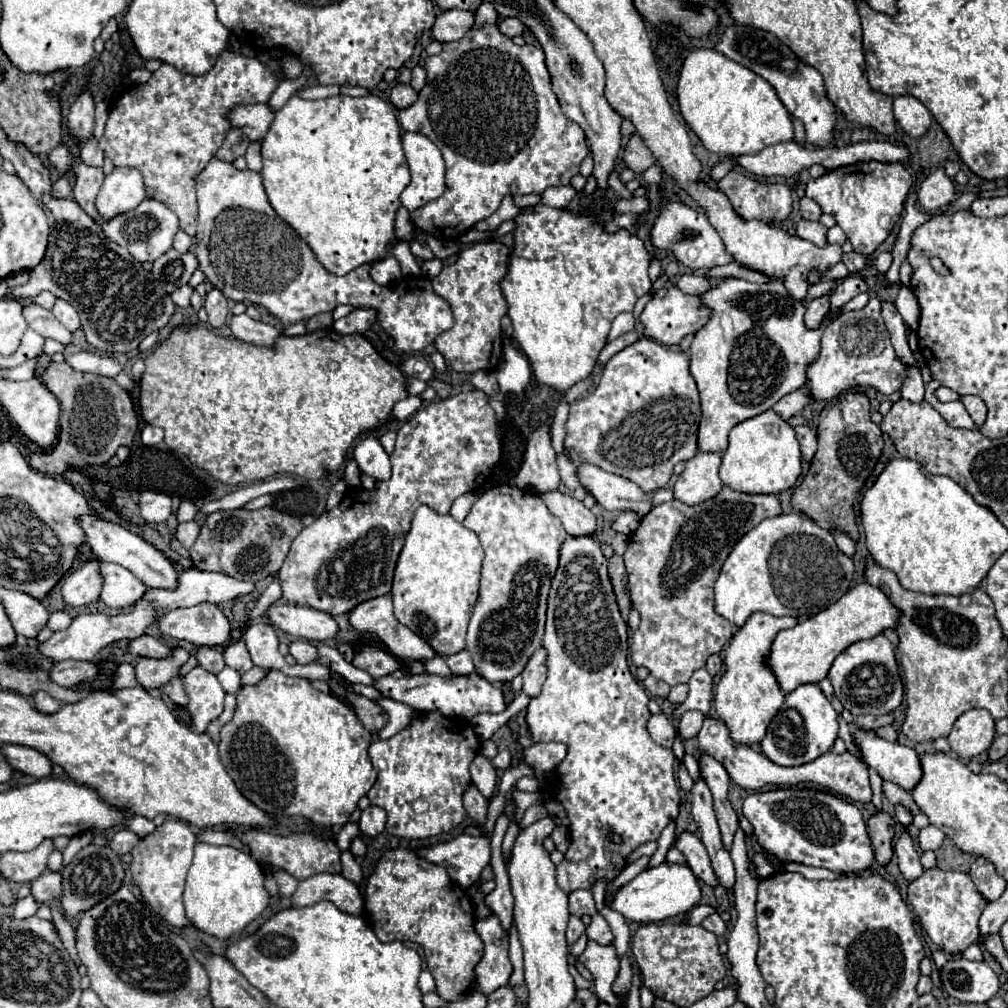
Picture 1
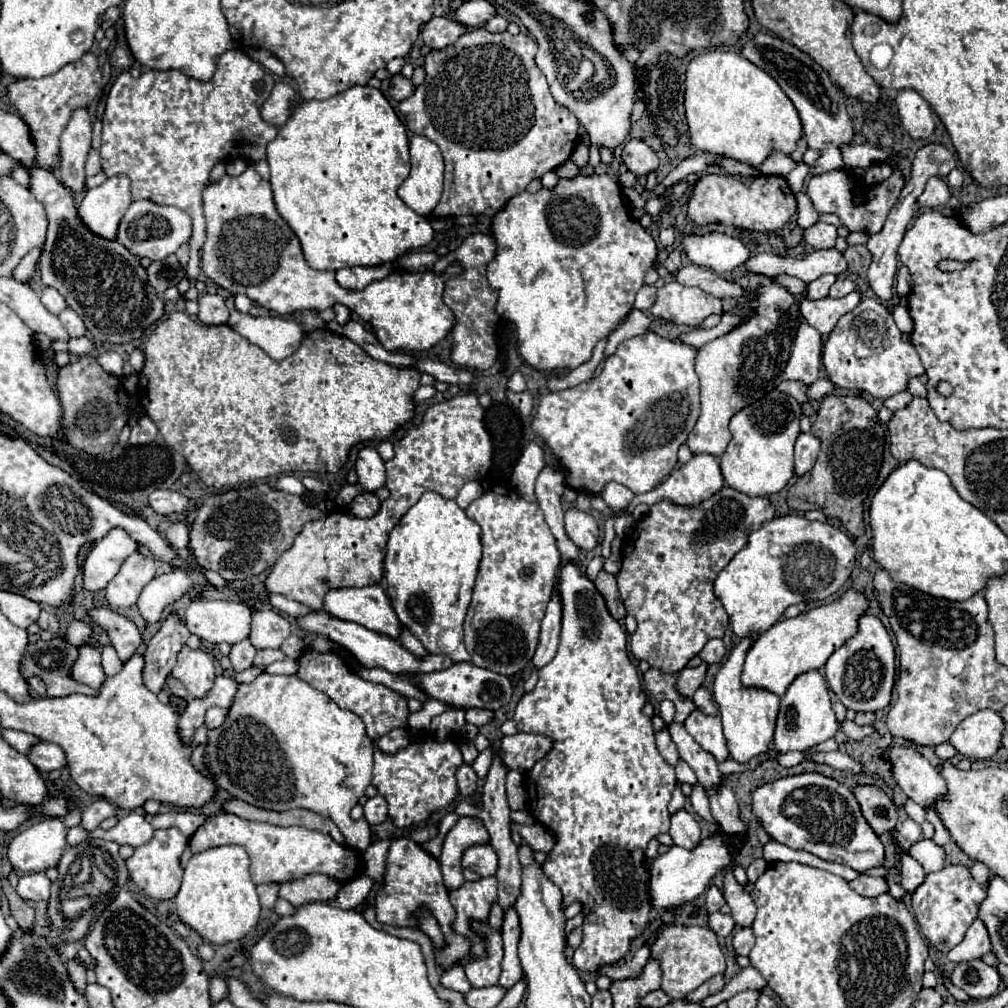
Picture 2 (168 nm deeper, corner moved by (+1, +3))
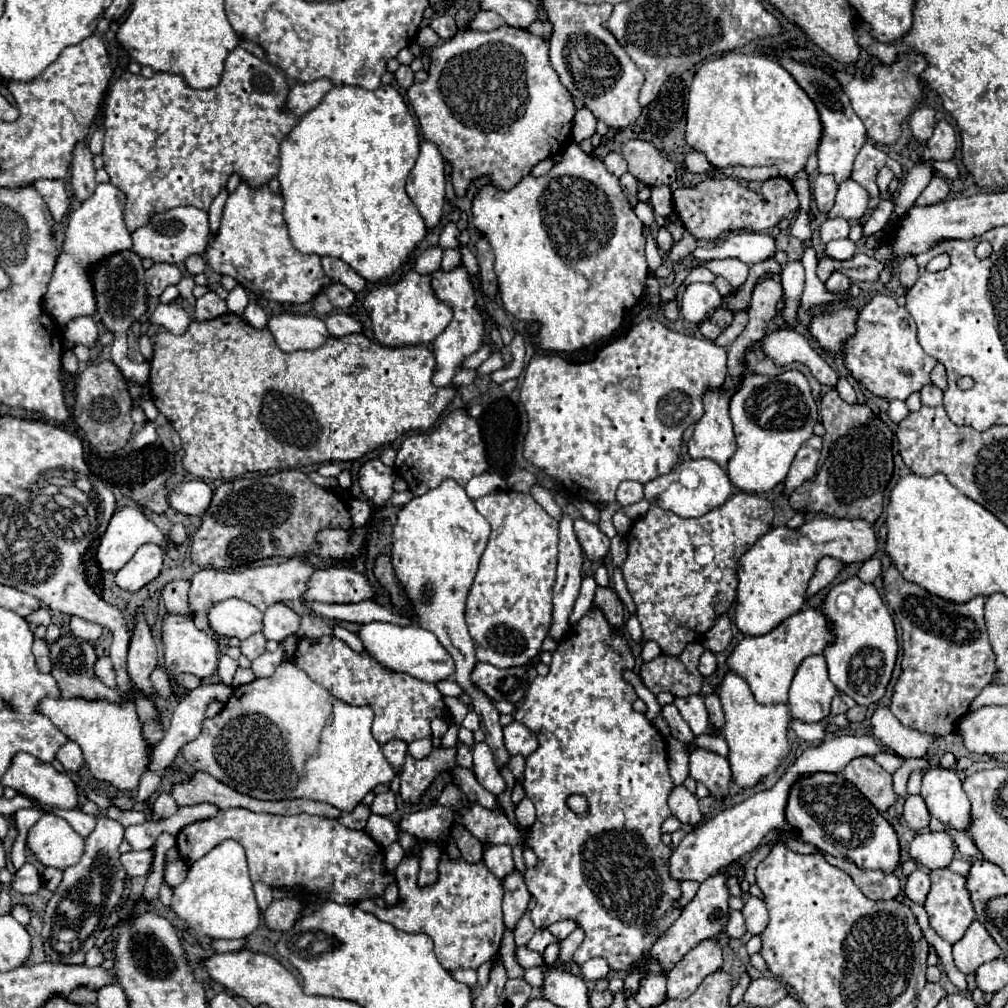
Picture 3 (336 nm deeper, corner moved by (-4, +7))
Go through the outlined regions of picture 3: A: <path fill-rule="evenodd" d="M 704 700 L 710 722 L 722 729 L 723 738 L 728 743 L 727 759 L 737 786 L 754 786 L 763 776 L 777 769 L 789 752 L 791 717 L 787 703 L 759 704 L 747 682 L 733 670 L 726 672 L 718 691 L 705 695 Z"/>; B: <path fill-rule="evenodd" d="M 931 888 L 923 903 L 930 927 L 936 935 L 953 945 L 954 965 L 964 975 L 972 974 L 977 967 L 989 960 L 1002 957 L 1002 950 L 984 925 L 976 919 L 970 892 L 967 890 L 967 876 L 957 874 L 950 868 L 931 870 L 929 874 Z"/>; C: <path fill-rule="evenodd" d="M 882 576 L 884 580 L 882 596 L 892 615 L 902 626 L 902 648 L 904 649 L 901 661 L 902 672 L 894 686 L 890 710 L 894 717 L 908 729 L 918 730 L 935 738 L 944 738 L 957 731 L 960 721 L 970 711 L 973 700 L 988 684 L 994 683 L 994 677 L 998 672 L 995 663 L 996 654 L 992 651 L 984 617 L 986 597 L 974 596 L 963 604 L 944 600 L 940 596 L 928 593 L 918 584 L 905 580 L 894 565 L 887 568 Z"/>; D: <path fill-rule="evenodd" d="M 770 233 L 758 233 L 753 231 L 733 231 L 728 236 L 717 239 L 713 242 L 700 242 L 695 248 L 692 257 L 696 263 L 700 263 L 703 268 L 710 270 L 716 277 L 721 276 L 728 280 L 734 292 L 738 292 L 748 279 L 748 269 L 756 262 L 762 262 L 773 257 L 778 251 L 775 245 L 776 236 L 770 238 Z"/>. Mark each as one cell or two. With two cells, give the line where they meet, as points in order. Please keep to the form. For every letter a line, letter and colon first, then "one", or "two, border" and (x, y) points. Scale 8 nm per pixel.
A: two, border (716, 692), (724, 717), (722, 729)
B: two, border (975, 918), (969, 924), (963, 936), (953, 945)
C: one
D: two, border (699, 262), (709, 259), (736, 257), (749, 266)

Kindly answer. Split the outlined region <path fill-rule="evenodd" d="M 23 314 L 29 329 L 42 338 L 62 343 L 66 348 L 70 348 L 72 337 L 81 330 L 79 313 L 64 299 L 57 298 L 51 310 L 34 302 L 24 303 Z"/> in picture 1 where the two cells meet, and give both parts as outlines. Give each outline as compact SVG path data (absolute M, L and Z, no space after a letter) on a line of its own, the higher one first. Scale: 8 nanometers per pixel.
M57 298L51 311L54 317L56 317L56 320L64 325L64 328L70 330L70 332L74 334L80 332L80 316L74 306L68 304L64 299Z
M29 302L23 304L23 314L29 329L40 334L42 338L54 339L66 348L70 348L72 337L75 337L75 334L64 328L51 310Z

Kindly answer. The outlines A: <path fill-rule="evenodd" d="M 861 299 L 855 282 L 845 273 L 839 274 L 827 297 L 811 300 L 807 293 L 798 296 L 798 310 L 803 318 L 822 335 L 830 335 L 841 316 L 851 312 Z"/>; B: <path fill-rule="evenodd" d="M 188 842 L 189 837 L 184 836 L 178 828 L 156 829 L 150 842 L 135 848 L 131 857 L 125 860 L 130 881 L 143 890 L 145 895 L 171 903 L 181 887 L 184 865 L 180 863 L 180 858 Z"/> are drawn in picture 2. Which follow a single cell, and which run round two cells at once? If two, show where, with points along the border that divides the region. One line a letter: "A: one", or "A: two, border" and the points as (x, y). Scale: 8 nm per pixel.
A: two, border (855, 291), (840, 297), (828, 295)
B: one

